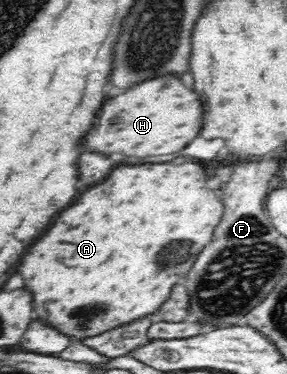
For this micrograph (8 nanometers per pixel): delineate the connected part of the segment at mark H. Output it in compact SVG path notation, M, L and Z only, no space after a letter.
M163 74L151 80L143 80L119 96L107 100L101 108L97 128L91 132L91 136L87 136L85 144L91 150L99 150L111 156L115 154L121 158L173 154L195 140L197 134L201 134L203 120L205 112L197 90L185 86L177 74Z

